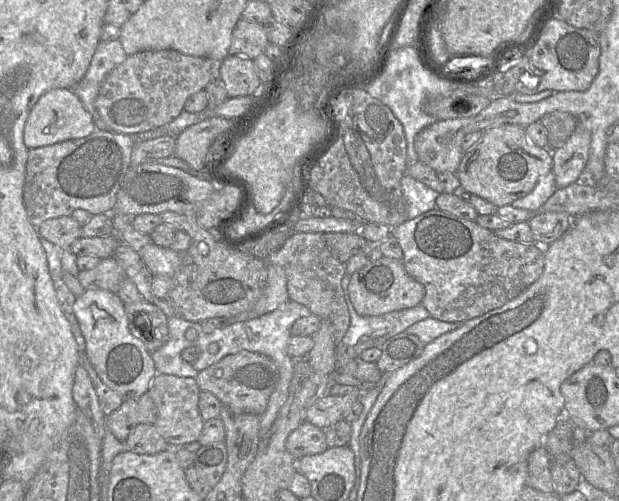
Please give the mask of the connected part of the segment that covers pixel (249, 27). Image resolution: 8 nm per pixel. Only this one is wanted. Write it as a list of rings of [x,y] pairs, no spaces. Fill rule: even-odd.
[[[241,18],[232,33],[229,55],[244,56],[254,60],[259,55],[264,54],[269,43],[262,24]]]

